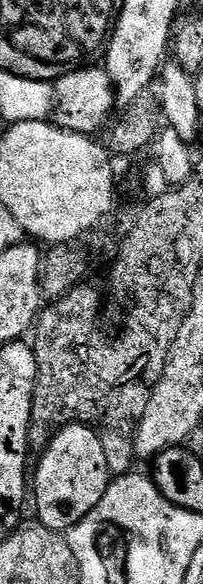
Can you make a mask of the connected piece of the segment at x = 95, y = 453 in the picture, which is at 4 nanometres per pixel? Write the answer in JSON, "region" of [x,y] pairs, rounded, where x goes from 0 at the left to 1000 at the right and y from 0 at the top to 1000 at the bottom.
{"region":[[[325,728],[207,771],[197,783],[212,784],[192,798],[163,803],[163,865],[172,858],[187,897],[227,906],[345,909],[527,844],[537,812],[502,747],[424,728]]]}

